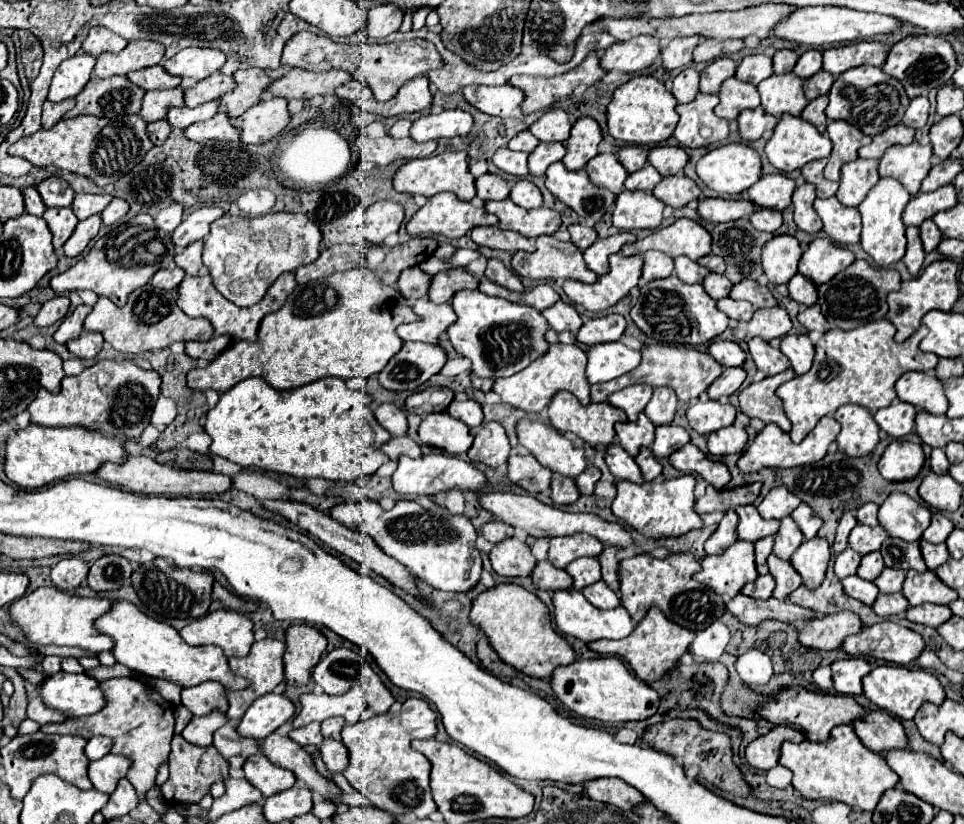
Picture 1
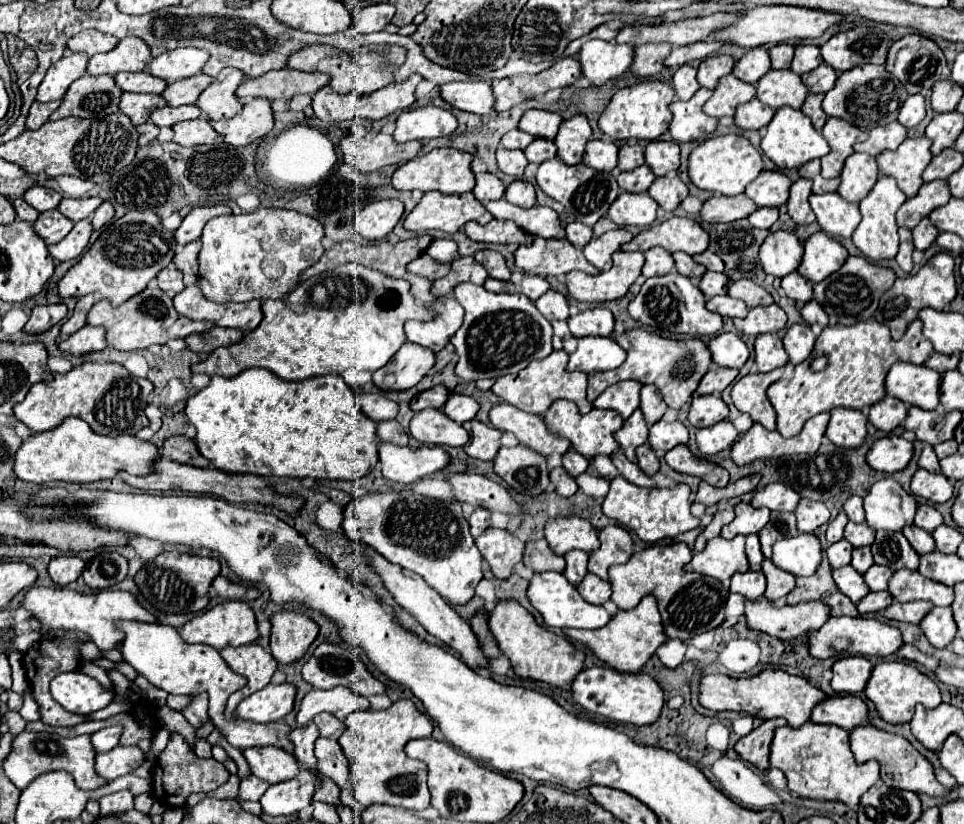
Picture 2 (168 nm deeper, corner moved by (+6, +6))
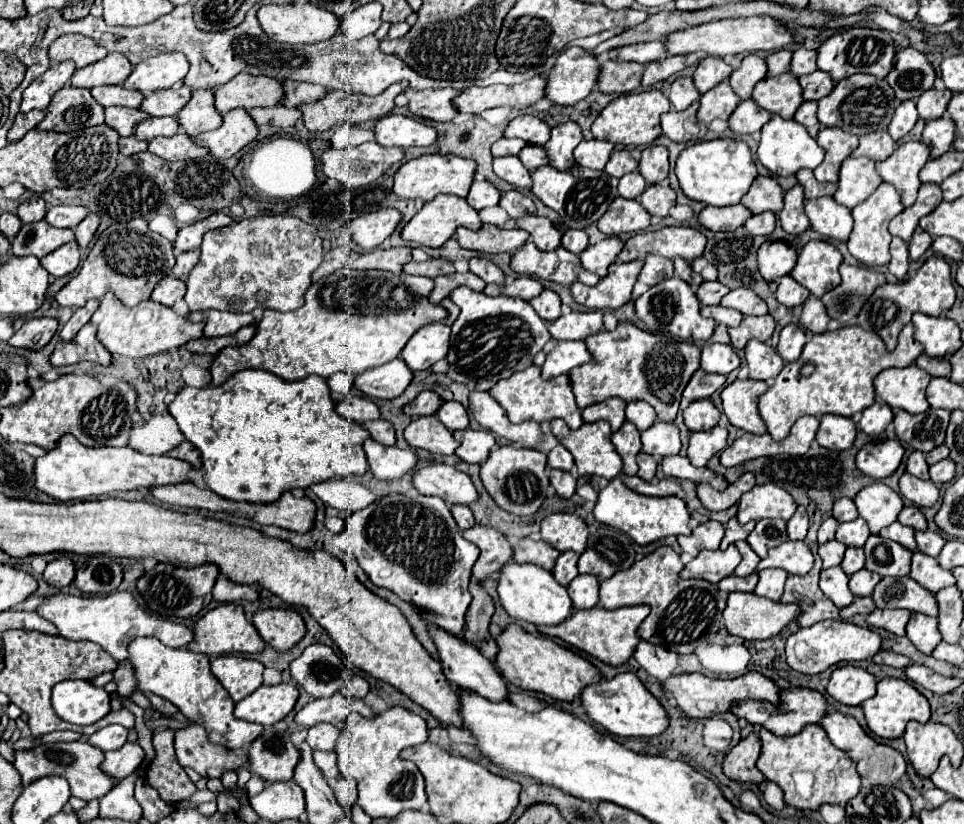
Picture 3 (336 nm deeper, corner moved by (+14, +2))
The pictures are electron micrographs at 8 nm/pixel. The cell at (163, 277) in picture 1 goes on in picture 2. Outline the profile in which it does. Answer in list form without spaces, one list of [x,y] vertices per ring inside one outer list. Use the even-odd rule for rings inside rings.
[[[166,266],[162,272],[158,272],[158,276],[156,276],[156,284],[158,284],[160,290],[170,292],[170,294],[168,294],[170,298],[184,290],[182,272],[178,272],[178,268],[174,268],[174,266]]]

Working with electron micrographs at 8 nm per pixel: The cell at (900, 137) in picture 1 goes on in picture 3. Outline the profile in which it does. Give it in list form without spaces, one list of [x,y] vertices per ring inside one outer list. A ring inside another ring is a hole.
[[[878,130],[860,138],[860,146],[852,152],[852,156],[866,156],[872,160],[886,160],[896,150],[896,142],[890,138],[886,130]]]

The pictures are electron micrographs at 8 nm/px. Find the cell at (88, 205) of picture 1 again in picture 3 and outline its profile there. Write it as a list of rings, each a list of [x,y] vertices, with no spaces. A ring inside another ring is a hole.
[[[52,206],[46,212],[46,222],[54,228],[76,228],[84,220],[88,210],[84,206]]]

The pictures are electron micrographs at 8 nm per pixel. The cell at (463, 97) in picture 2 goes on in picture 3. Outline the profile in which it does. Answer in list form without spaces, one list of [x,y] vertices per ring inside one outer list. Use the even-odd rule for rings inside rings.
[[[406,88],[404,94],[410,100],[410,104],[408,104],[410,112],[418,118],[446,122],[446,120],[452,120],[458,114],[452,100],[460,94],[460,90],[454,90],[454,88],[442,88],[442,90],[412,90],[412,88]]]

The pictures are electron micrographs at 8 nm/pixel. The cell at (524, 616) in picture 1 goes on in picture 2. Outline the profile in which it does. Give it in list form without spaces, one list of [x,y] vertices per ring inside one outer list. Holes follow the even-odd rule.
[[[500,600],[488,614],[488,626],[502,654],[510,658],[512,668],[520,678],[532,678],[552,686],[566,686],[584,668],[584,652],[582,656],[576,656],[574,646],[566,638],[542,628],[518,600]]]

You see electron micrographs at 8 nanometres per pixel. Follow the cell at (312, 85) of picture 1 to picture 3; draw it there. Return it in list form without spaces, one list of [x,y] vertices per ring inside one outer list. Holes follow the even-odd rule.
[[[238,72],[226,84],[214,88],[216,110],[224,116],[234,108],[258,108],[276,106],[282,100],[282,84],[270,76],[252,76]]]

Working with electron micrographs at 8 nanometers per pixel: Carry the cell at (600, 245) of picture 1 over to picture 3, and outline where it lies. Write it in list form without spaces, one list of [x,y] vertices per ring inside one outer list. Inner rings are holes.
[[[604,238],[602,242],[594,244],[594,246],[588,246],[582,254],[580,254],[580,260],[582,260],[582,266],[598,276],[606,276],[606,270],[608,266],[618,258],[618,254],[622,252],[624,248],[624,242],[620,238]]]

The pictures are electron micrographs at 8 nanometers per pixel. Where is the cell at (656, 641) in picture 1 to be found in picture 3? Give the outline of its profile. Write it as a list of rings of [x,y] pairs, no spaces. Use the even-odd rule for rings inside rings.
[[[594,606],[590,610],[574,610],[574,616],[570,616],[570,620],[564,620],[562,624],[556,626],[538,626],[538,630],[546,636],[556,636],[568,644],[572,644],[574,648],[610,664],[610,666],[620,666],[624,664],[636,644],[640,642],[638,636],[638,626],[642,624],[642,620],[650,614],[648,606],[626,606],[626,608],[616,608],[616,610],[606,610],[600,606]]]

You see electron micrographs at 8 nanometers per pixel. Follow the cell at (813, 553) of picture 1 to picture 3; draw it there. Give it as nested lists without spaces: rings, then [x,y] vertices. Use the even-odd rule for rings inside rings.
[[[784,542],[776,548],[772,548],[768,552],[768,556],[764,560],[760,560],[758,564],[758,572],[766,570],[766,568],[782,568],[788,574],[806,574],[810,572],[814,564],[814,556],[810,552],[810,548],[804,542]]]

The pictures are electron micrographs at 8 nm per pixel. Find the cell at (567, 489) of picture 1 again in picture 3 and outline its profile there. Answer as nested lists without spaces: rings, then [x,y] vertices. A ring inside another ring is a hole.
[[[552,470],[550,472],[550,484],[556,488],[558,496],[562,496],[562,498],[570,498],[576,490],[576,478],[564,470]]]

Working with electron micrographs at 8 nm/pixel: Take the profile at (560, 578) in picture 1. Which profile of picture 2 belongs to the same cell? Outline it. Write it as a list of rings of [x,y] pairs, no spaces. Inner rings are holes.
[[[536,540],[526,544],[524,552],[524,566],[532,568],[534,572],[564,572],[564,558],[556,556],[546,540]]]

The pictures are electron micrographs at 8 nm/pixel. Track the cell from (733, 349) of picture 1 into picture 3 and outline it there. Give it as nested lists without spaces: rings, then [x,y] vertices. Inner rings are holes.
[[[706,344],[702,348],[702,358],[700,358],[700,368],[704,372],[722,372],[730,374],[732,370],[714,370],[714,368],[738,368],[740,358],[736,356],[736,350],[728,344]]]

